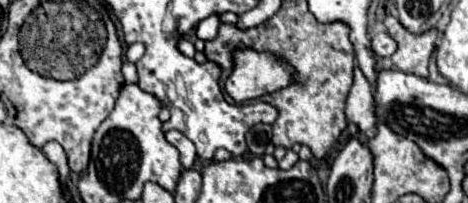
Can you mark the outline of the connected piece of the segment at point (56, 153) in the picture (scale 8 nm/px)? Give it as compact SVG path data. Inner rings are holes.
M46 142L46 146L42 146L42 152L46 154L46 158L50 162L54 162L58 166L58 172L60 172L60 178L66 180L68 178L68 158L66 158L66 152L64 148L58 144L58 142Z

